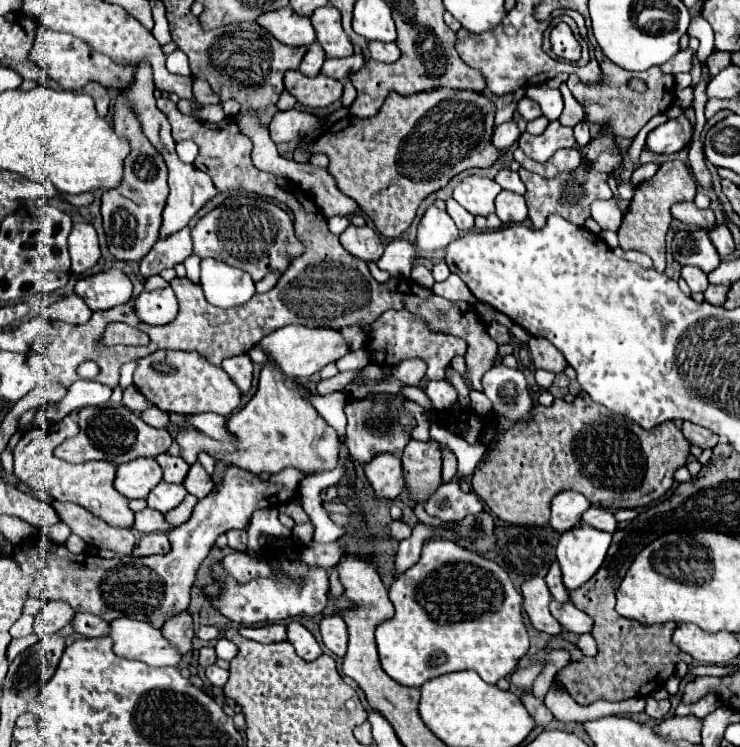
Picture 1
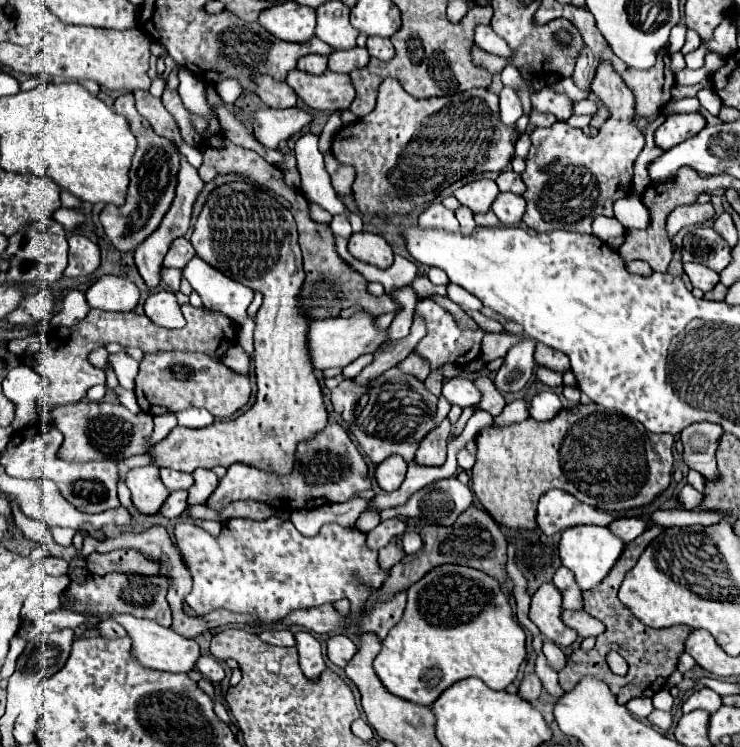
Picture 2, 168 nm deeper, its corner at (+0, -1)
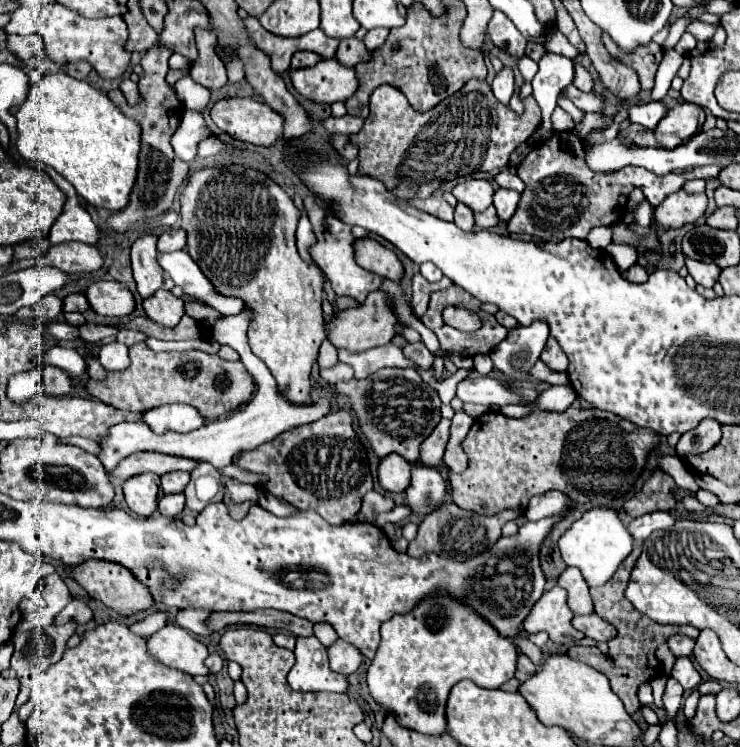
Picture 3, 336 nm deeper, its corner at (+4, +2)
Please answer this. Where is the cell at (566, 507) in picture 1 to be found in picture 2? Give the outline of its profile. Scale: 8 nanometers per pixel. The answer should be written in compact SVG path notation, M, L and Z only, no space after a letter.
M552 489L546 491L540 497L538 503L538 515L536 523L546 535L562 533L568 527L574 525L610 525L616 517L608 515L596 507L590 507L586 503L580 503L574 499L574 495L568 495L566 491Z

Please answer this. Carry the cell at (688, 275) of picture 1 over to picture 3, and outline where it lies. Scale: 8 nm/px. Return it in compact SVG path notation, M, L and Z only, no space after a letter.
M686 258L686 268L688 268L688 274L696 280L696 284L700 284L704 288L712 288L720 274L720 268L716 268L716 264L698 262L692 258Z

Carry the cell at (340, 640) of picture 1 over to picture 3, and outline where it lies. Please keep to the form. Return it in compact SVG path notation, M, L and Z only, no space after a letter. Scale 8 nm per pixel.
M336 640L330 648L328 648L328 658L330 658L330 668L338 674L352 674L362 660L362 654L356 646L344 642L344 640Z

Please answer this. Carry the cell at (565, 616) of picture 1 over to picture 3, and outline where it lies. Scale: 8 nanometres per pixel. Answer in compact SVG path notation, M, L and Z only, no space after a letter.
M596 614L574 616L572 618L572 626L576 630L580 630L584 636L594 638L594 640L600 640L600 642L608 642L610 638L616 636L616 628L610 622L606 622L600 616L596 616Z

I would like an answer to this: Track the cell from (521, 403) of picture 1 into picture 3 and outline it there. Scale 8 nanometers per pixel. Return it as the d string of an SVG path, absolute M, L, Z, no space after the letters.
M532 322L530 326L516 326L498 344L490 358L494 366L508 378L522 378L530 372L548 340L548 326L544 322Z

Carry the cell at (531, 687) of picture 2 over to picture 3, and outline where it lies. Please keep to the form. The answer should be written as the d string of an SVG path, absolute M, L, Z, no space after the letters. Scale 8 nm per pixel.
M520 654L518 656L518 668L516 668L516 678L528 678L536 674L536 666L528 660L528 656Z

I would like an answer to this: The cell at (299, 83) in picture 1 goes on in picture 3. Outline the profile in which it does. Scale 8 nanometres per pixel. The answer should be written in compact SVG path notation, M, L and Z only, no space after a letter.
M334 58L320 60L314 68L290 70L290 80L306 100L318 104L344 102L358 88L354 68L342 66Z

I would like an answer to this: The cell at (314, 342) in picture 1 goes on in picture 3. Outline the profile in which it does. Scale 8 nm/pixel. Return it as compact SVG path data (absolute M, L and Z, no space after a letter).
M376 290L372 292L362 306L358 308L348 308L344 312L338 312L336 316L332 318L326 318L324 320L324 328L326 328L326 338L332 342L332 346L336 350L350 350L350 352L364 352L364 350L370 350L370 348L376 348L376 346L384 346L388 344L396 330L396 316L392 314L390 310L390 302L388 298Z

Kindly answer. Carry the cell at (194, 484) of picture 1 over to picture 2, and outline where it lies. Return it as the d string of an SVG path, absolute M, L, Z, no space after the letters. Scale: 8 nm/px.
M196 469L192 475L194 475L194 485L188 489L188 503L206 505L208 497L212 495L212 471Z

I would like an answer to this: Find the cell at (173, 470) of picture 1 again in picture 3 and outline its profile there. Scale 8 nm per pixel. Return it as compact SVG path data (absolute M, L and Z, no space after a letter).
M168 472L168 474L162 474L160 478L162 478L164 494L176 494L186 488L190 474L188 472Z

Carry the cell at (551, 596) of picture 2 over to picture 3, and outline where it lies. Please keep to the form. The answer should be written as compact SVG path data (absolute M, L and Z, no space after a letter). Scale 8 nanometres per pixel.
M560 586L544 592L544 596L532 606L530 614L524 620L524 630L532 632L548 632L550 640L556 644L578 644L582 632L572 628L572 612L566 604L566 592Z

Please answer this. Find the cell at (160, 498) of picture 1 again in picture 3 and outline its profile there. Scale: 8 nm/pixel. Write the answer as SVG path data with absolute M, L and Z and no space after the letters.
M166 494L158 504L158 512L168 518L178 516L182 510L184 510L184 494Z

